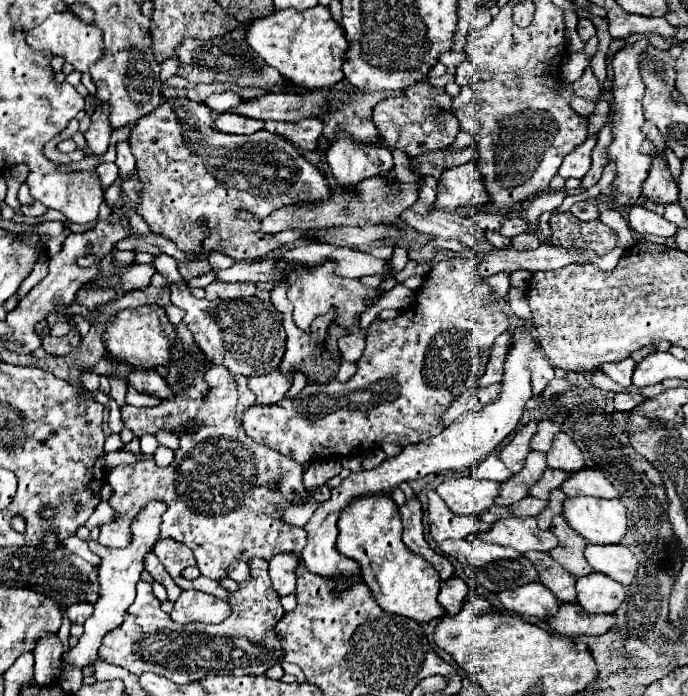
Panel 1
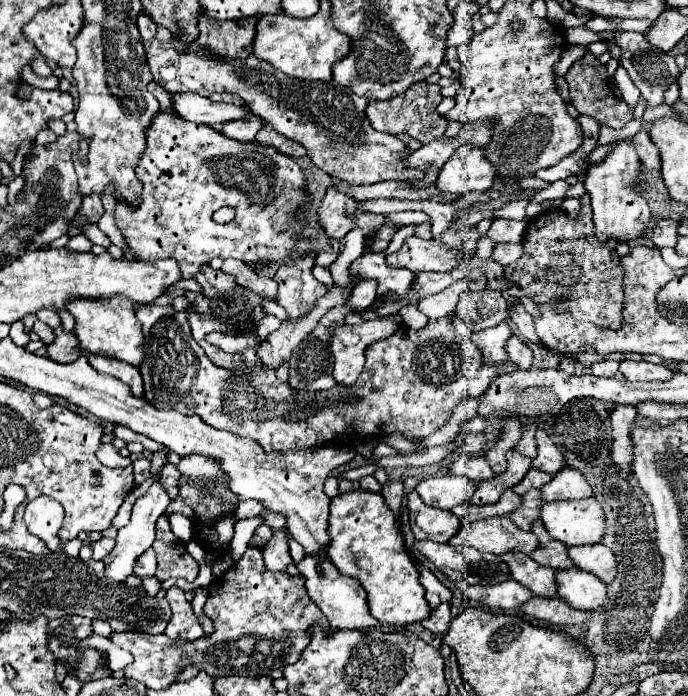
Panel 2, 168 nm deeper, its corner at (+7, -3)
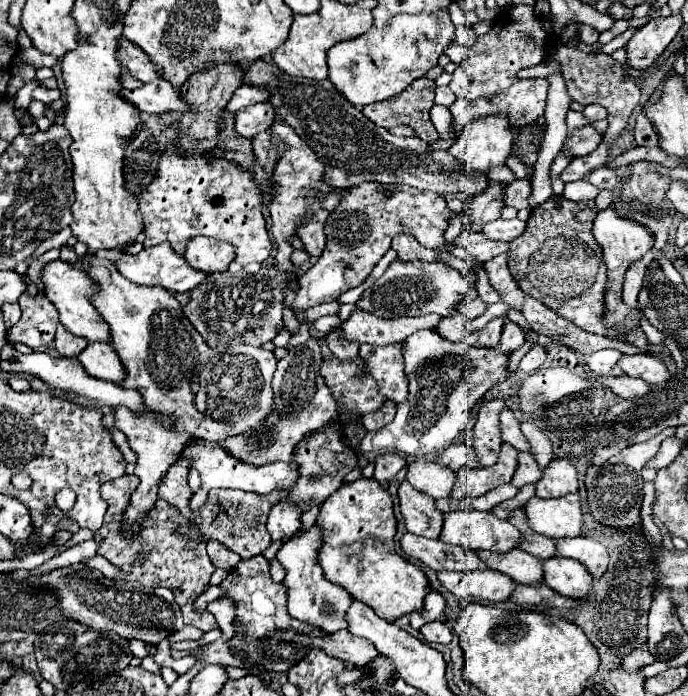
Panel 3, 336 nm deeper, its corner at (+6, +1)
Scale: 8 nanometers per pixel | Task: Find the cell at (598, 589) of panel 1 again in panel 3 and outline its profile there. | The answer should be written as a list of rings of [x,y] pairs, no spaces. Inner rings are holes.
[[[551,557],[543,563],[543,571],[545,585],[571,599],[583,599],[593,587],[593,577],[575,559]]]

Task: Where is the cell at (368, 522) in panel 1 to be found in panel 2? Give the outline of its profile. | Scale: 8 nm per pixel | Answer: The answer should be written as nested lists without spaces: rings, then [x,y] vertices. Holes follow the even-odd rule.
[[[364,489],[340,493],[330,501],[328,525],[328,533],[332,537],[326,551],[328,559],[340,575],[352,577],[364,587],[368,593],[370,613],[380,623],[404,627],[430,615],[430,607],[424,599],[424,587],[418,579],[420,573],[406,553],[398,521],[380,493]]]

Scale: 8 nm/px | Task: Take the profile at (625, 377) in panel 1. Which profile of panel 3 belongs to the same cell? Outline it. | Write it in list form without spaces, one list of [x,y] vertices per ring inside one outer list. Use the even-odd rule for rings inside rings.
[[[603,349],[603,351],[597,351],[597,353],[591,353],[591,355],[585,355],[585,361],[587,361],[587,367],[599,375],[615,375],[615,377],[621,377],[623,371],[617,367],[617,361],[621,359],[623,353],[615,351],[615,349]]]

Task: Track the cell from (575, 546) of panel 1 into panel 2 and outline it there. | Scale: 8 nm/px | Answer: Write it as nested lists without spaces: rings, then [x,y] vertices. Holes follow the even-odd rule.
[[[536,519],[532,523],[532,533],[538,537],[538,547],[530,553],[530,557],[544,565],[544,567],[552,567],[552,569],[570,569],[572,561],[566,555],[566,545],[552,539],[548,535],[548,531],[544,531],[544,525],[540,523],[540,519]]]

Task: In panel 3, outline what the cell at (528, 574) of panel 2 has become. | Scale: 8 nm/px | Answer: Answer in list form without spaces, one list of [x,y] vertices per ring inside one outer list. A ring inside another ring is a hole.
[[[519,547],[509,553],[497,553],[497,551],[477,551],[479,557],[495,571],[509,575],[515,583],[521,585],[541,585],[543,583],[543,563],[521,551]]]

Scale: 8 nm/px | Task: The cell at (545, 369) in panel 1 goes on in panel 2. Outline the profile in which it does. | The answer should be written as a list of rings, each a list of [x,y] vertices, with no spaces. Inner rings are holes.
[[[512,335],[506,341],[506,353],[508,353],[510,361],[516,363],[520,369],[530,369],[532,367],[532,351],[528,349],[528,345],[520,337]]]

